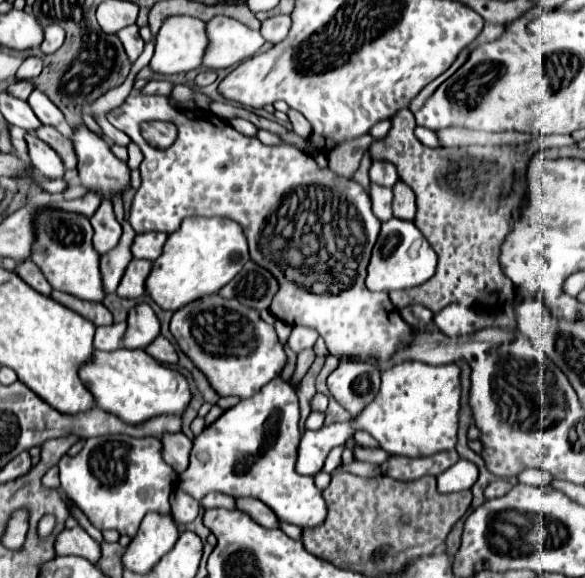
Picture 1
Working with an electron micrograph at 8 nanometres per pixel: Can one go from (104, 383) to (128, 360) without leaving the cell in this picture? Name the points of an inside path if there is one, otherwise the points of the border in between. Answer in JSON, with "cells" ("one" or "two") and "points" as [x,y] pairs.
{"cells":"one","points":[[113,390]]}

